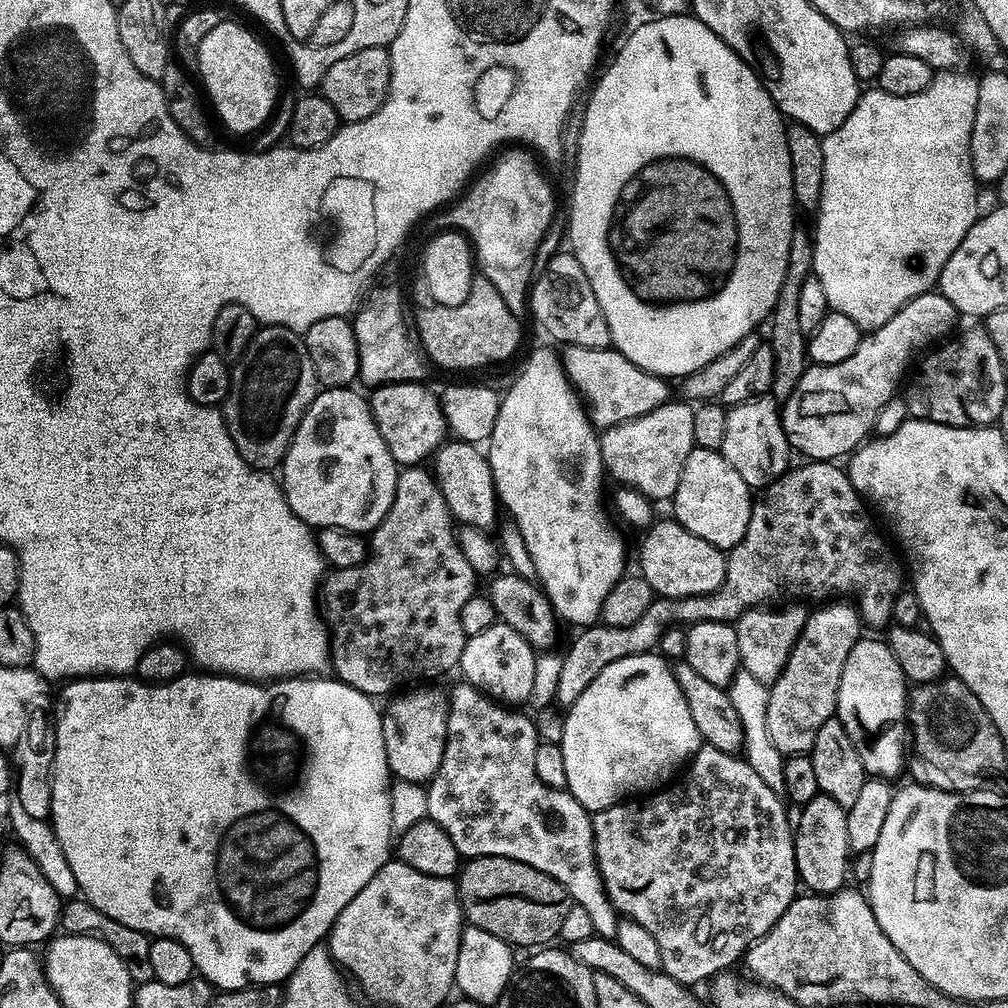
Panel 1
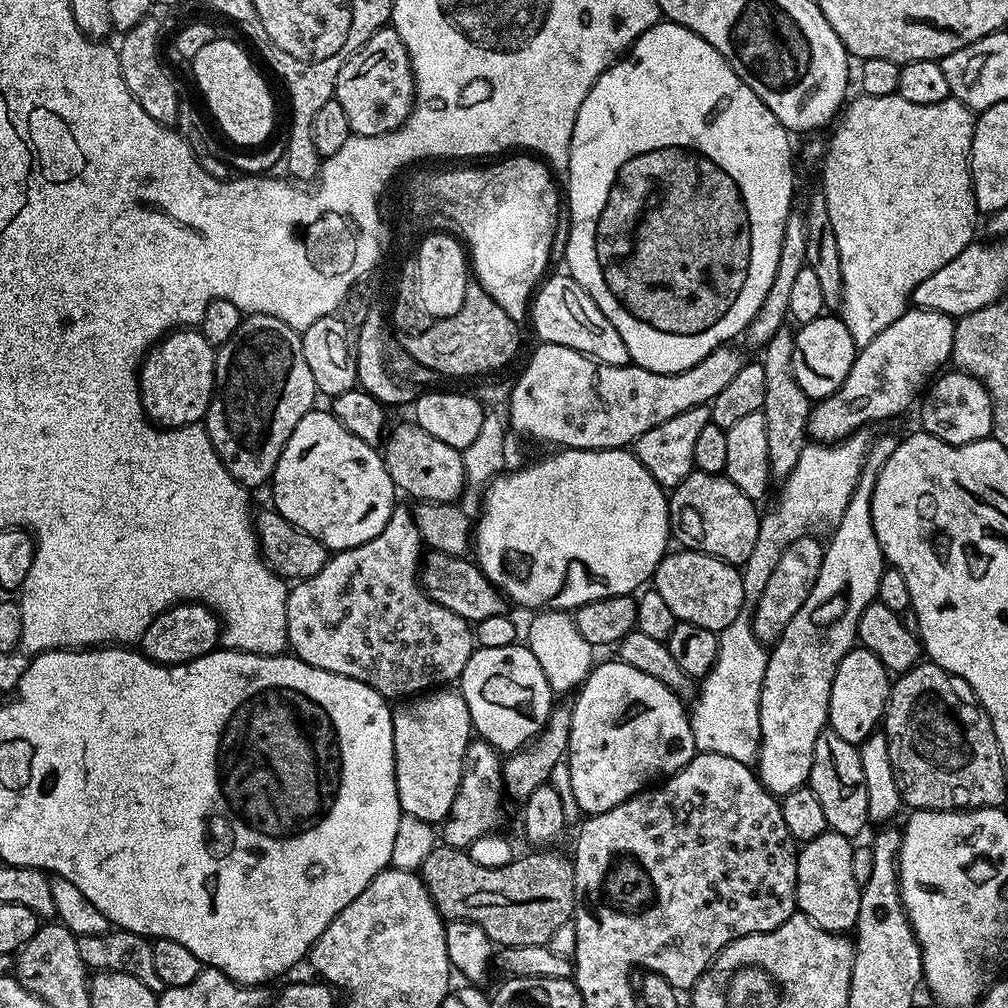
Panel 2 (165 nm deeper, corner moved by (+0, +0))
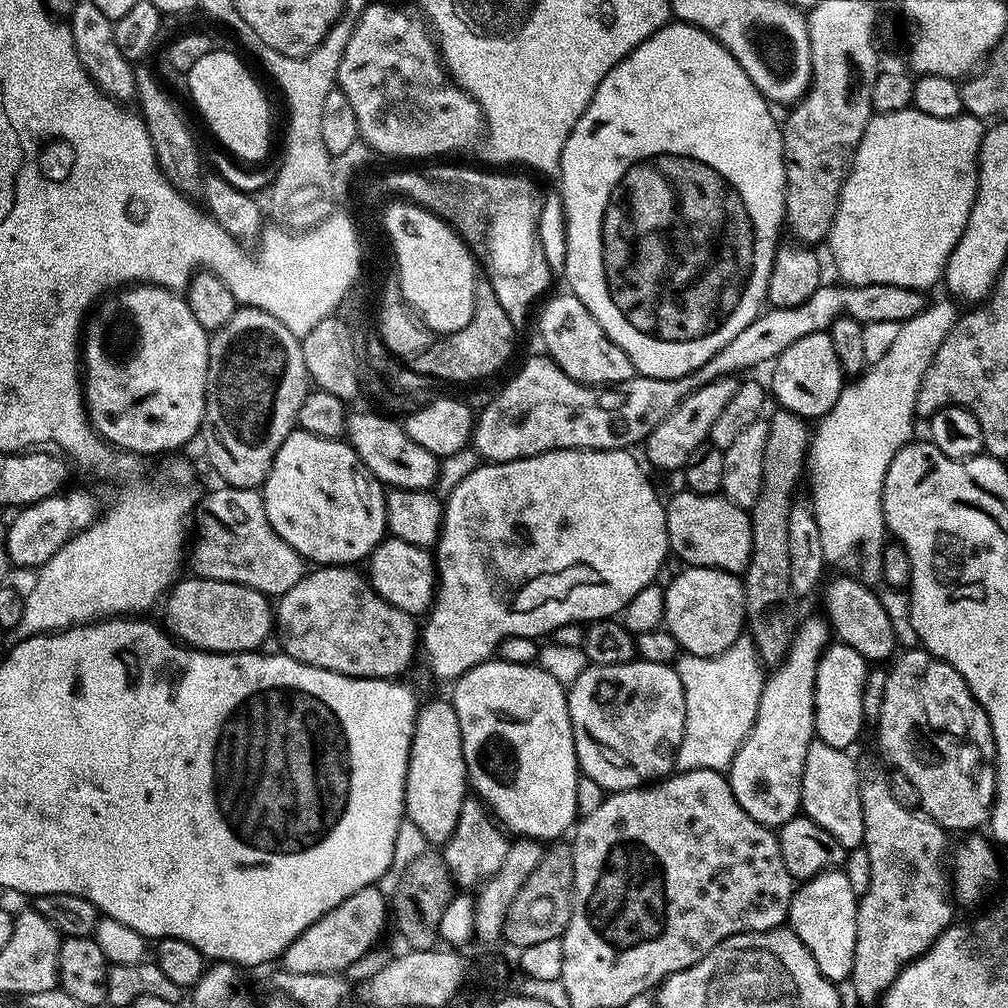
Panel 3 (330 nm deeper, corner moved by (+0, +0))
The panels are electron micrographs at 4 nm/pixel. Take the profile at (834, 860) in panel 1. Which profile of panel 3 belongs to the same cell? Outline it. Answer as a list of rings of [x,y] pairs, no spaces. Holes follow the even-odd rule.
[[[842,870],[819,872],[816,876],[803,881],[793,891],[792,900],[788,904],[787,927],[792,929],[802,946],[810,950],[814,962],[818,962],[818,970],[826,979],[833,982],[847,981],[854,970],[854,946],[858,942],[858,898],[850,887],[850,878]]]

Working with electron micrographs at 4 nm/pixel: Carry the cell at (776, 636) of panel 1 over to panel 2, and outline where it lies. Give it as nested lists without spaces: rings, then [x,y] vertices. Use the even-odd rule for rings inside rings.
[[[809,534],[798,538],[784,549],[774,566],[774,574],[770,574],[770,578],[766,582],[766,590],[762,590],[754,602],[753,608],[756,609],[751,609],[750,612],[752,629],[757,639],[765,646],[771,646],[780,639],[790,618],[794,618],[794,614],[798,614],[802,602],[806,602],[806,598],[818,578],[819,570],[822,569],[825,545],[819,544],[814,536]]]

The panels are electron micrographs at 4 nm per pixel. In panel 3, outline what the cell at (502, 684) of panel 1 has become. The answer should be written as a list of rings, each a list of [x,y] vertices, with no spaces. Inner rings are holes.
[[[493,658],[484,661],[483,664],[474,666],[466,674],[462,674],[460,679],[455,681],[453,688],[456,689],[450,695],[450,701],[458,714],[458,723],[461,727],[462,750],[464,751],[468,784],[471,791],[488,805],[489,809],[498,817],[499,823],[513,837],[531,838],[541,842],[559,841],[563,837],[560,835],[568,827],[569,831],[577,823],[576,799],[578,798],[578,782],[582,775],[580,763],[576,757],[574,730],[572,729],[572,719],[570,718],[570,710],[568,709],[568,694],[565,685],[559,684],[554,678],[550,678],[550,674],[546,674],[546,670],[542,670],[536,664],[515,664],[514,662],[506,662],[499,658]]]

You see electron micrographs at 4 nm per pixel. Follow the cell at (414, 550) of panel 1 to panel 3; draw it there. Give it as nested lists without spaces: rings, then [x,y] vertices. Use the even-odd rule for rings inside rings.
[[[316,566],[286,594],[279,597],[274,608],[274,628],[280,632],[283,655],[306,666],[355,676],[361,680],[391,680],[403,677],[403,672],[418,656],[418,620],[409,612],[390,606],[368,583],[368,577],[356,566]]]

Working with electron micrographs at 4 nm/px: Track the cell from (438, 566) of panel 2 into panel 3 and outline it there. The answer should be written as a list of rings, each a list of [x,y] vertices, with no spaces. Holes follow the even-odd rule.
[[[395,538],[381,540],[366,561],[366,575],[368,583],[382,599],[414,617],[423,617],[436,599],[438,577],[433,553],[410,542]]]

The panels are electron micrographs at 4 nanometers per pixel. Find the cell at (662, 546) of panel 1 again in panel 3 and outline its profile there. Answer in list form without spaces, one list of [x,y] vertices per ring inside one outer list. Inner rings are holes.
[[[681,567],[681,572],[664,588],[666,614],[664,624],[677,645],[690,656],[717,656],[722,650],[730,650],[746,628],[744,618],[744,581],[735,572],[717,568]]]

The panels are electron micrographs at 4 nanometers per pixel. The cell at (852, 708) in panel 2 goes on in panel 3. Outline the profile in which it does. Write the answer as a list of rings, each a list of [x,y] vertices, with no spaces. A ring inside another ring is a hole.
[[[839,642],[829,643],[818,662],[814,686],[814,714],[816,736],[835,748],[851,749],[851,744],[866,728],[862,714],[862,690],[868,677],[870,664],[858,650]]]

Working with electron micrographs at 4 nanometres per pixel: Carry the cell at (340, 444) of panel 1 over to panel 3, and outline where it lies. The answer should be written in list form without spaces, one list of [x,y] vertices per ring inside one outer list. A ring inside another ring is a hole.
[[[294,430],[286,438],[286,442],[282,442],[282,446],[278,450],[278,454],[274,458],[274,462],[268,471],[268,477],[264,479],[262,485],[262,495],[264,497],[264,505],[266,506],[266,518],[270,522],[270,526],[274,526],[274,530],[282,538],[286,538],[286,542],[290,542],[290,546],[294,546],[294,550],[298,550],[298,554],[304,557],[305,561],[311,562],[316,566],[352,566],[357,562],[367,561],[374,549],[380,545],[380,541],[385,539],[386,525],[384,523],[384,498],[386,495],[385,485],[376,479],[376,475],[371,472],[361,462],[350,445],[343,439],[327,440],[326,438],[318,438],[309,432],[301,432]]]

